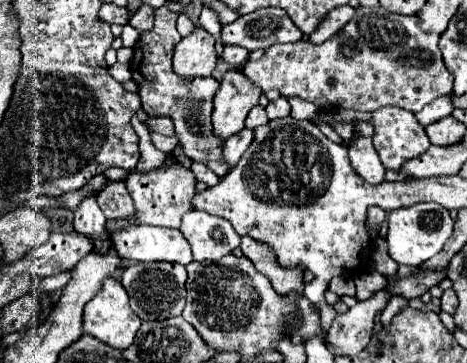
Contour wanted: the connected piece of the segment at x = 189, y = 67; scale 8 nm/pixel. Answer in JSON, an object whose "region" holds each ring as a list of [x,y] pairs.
{"region":[[[196,29],[192,35],[184,37],[174,49],[172,67],[174,73],[186,81],[196,77],[210,77],[216,67],[214,37],[204,29]]]}

